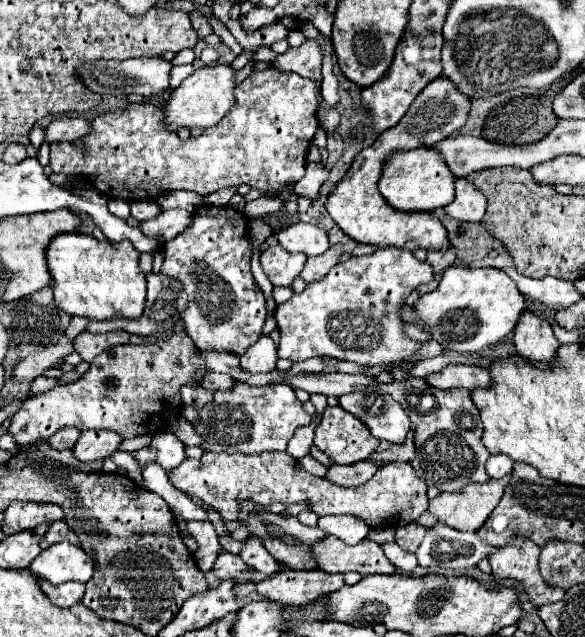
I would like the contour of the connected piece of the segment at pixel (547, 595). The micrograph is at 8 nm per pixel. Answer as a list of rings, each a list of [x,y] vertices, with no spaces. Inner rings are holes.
[[[513,536],[509,546],[497,548],[497,552],[489,558],[493,576],[521,582],[531,604],[537,608],[543,604],[559,602],[565,594],[563,588],[553,588],[541,578],[537,568],[539,554],[541,548],[537,548],[537,544],[525,540],[523,536]]]

